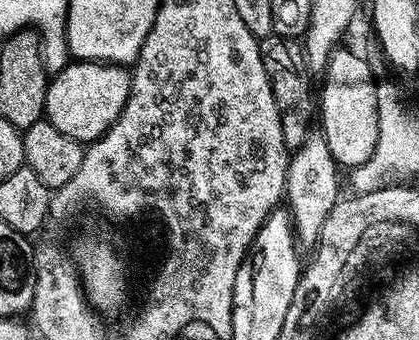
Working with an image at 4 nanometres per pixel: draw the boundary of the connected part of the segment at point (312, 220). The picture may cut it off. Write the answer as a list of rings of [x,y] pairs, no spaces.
[[[310,131],[300,147],[290,155],[285,181],[285,202],[292,216],[294,235],[304,247],[318,243],[327,214],[339,199],[337,172],[339,166],[320,131]]]

